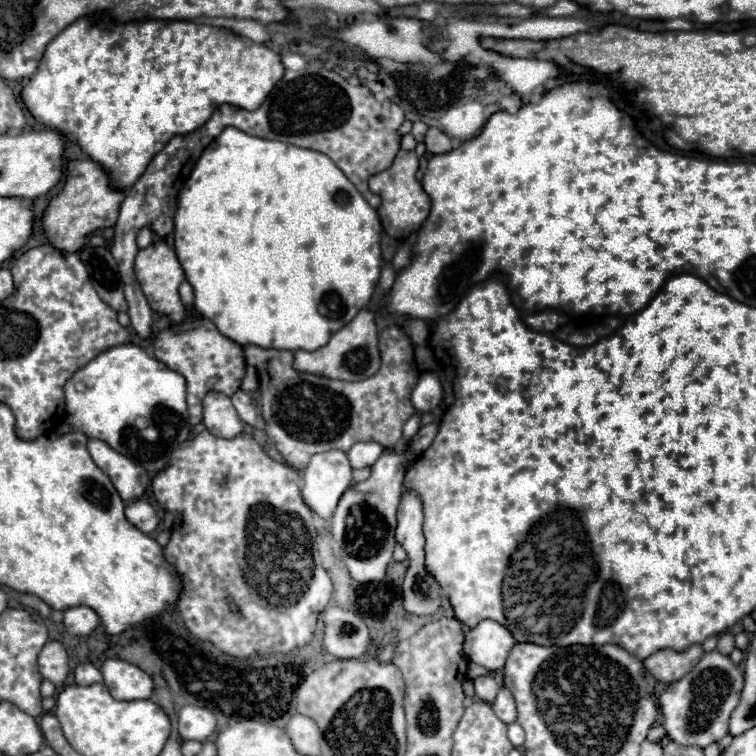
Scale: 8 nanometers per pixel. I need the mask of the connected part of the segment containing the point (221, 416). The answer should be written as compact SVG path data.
M209 392L205 396L203 424L219 438L233 438L243 432L243 422L231 404L231 398L221 392Z

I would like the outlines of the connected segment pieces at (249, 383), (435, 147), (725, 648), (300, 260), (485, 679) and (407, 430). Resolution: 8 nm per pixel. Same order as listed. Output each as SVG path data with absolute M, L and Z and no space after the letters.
M247 366L247 372L245 372L245 378L243 378L243 384L241 384L241 390L243 392L255 392L259 388L259 380L257 380L257 370L253 366Z
M429 128L427 136L425 136L425 144L427 144L429 154L445 154L445 152L453 150L451 138L439 128Z
M725 632L725 634L721 634L719 638L717 638L717 650L721 652L721 654L731 654L733 652L733 648L735 648L735 636L733 634L729 634L729 632Z
M225 128L201 154L199 162L195 164L191 176L187 178L183 190L177 199L177 212L174 214L174 249L177 258L185 270L187 282L193 286L195 294L195 308L201 312L203 318L211 320L219 332L233 342L259 348L275 348L275 350L307 350L313 352L325 346L337 330L349 324L359 310L363 310L373 294L373 288L379 282L381 274L381 233L383 231L377 212L365 202L365 198L357 192L357 188L349 182L349 178L329 160L329 156L305 150L293 144L285 144L279 140L265 140L257 136L249 136L237 128Z
M479 676L479 678L475 678L473 680L475 682L475 696L479 698L479 700L483 700L483 702L493 702L495 700L495 696L497 696L497 692L499 692L499 684L497 684L497 680L493 678L493 676Z
M413 414L409 420L407 420L407 424L405 424L405 428L403 428L403 440L405 440L405 444L409 444L409 440L417 434L417 430L419 430L419 414Z

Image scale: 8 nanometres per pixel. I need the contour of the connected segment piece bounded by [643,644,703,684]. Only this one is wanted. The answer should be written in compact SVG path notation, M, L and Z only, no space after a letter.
M693 644L685 652L675 652L675 650L659 650L647 660L643 660L645 670L657 680L657 682L677 682L681 680L703 656L701 644Z

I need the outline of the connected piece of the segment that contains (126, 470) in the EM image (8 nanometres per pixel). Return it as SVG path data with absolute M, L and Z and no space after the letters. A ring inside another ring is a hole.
M91 438L91 444L87 444L87 448L89 448L93 462L111 478L113 486L117 488L119 496L125 502L137 500L145 492L145 488L149 484L149 476L145 472L145 468L137 466L135 462L131 462L123 454L115 452L103 440Z

